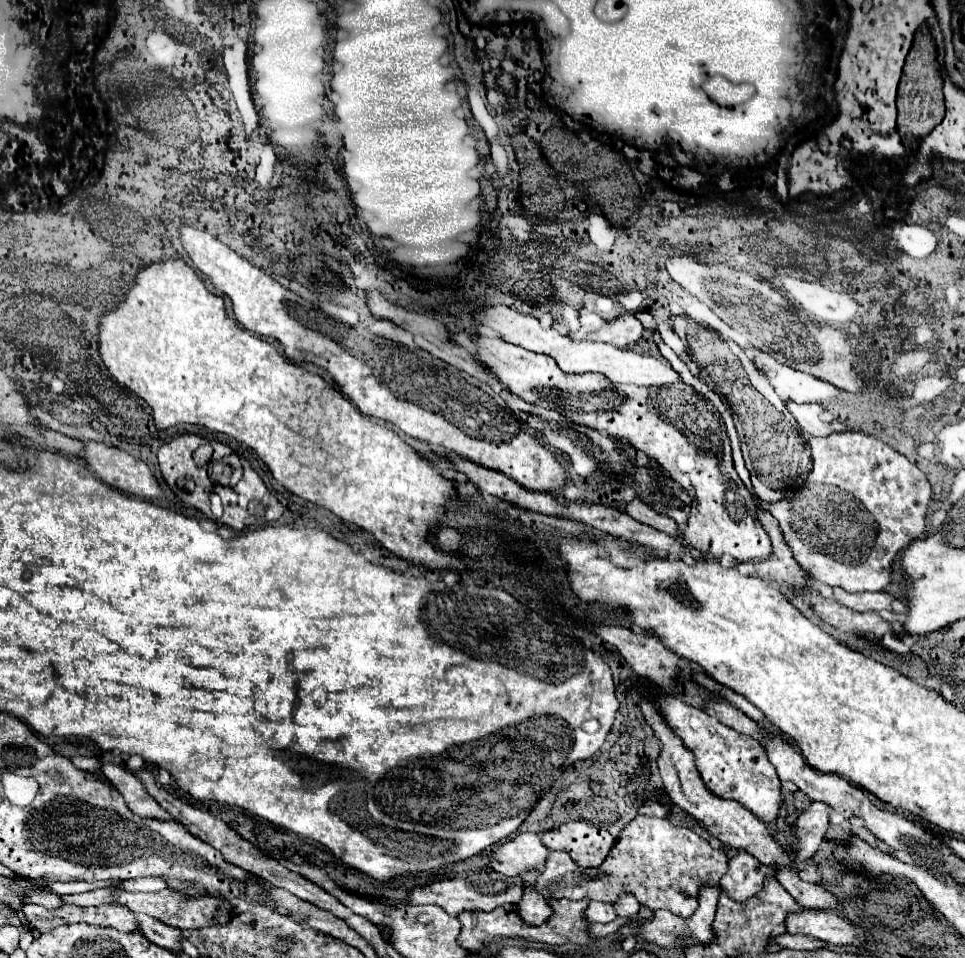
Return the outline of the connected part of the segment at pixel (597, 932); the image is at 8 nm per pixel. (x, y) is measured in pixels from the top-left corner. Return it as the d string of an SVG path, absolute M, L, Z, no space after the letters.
M618 917L613 922L606 924L603 923L592 923L589 931L592 935L603 938L609 934L617 932L621 927L630 925L633 922L633 919L625 919Z

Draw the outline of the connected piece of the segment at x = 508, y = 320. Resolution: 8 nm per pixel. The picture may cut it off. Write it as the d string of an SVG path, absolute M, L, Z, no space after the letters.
M493 306L493 308L485 308L483 312L475 312L475 318L479 320L479 324L489 326L491 330L499 332L503 336L505 342L523 346L525 350L531 352L541 352L547 356L553 356L559 364L561 370L571 372L571 374L583 374L583 372L601 372L605 374L609 380L615 382L631 382L637 386L667 386L679 380L679 374L663 360L653 358L653 356L643 356L637 354L633 350L627 348L619 348L613 344L605 344L605 342L587 342L587 340L571 340L569 336L563 336L551 328L543 328L541 322L533 316L525 316L519 314L507 306Z

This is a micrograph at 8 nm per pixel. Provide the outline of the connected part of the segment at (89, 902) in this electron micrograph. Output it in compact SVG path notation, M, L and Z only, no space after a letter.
M97 888L93 892L85 892L85 894L73 894L73 896L63 896L69 904L77 904L77 906L99 906L99 904L107 904L109 902L109 892L105 892L105 888Z

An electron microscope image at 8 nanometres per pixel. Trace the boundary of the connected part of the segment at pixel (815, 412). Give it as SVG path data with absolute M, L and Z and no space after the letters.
M787 402L791 414L797 418L799 426L807 430L811 436L825 436L831 432L831 420L833 416L823 410L819 404L793 404Z

